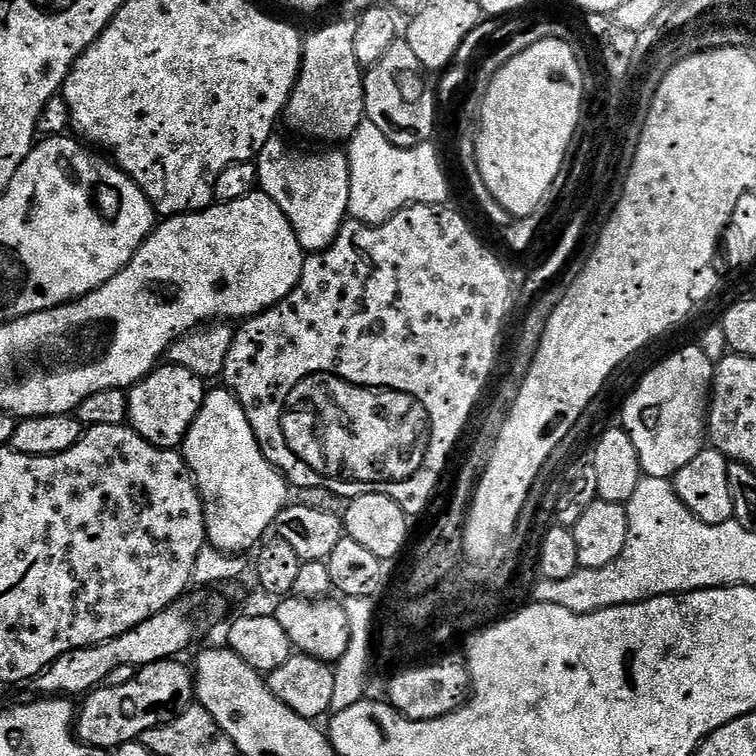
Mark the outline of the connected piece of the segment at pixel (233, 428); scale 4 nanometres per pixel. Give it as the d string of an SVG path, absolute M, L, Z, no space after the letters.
M219 387L205 395L198 410L198 418L194 418L184 439L182 455L196 482L196 489L200 491L200 500L204 503L207 543L219 552L244 554L247 548L255 549L269 535L278 514L289 503L290 485L284 475L262 454L254 438L254 430L246 418L246 410L242 410L236 395L228 391L227 387Z

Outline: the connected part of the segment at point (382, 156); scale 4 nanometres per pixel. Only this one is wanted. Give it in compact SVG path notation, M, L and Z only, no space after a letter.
M365 118L346 144L350 174L348 216L363 224L385 224L394 214L412 204L447 205L448 180L444 177L444 168L440 165L440 156L434 145L435 143L425 142L413 148L399 148L390 142L390 138L386 138L386 134L382 134L382 130L378 130L378 126L374 126L374 122Z

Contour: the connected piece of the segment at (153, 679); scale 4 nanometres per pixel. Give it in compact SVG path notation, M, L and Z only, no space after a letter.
M173 658L154 662L139 669L136 676L124 686L97 687L87 693L79 705L74 725L76 739L89 748L115 750L123 744L139 741L140 735L159 724L165 724L193 707L196 695L196 682L191 667L179 664Z

